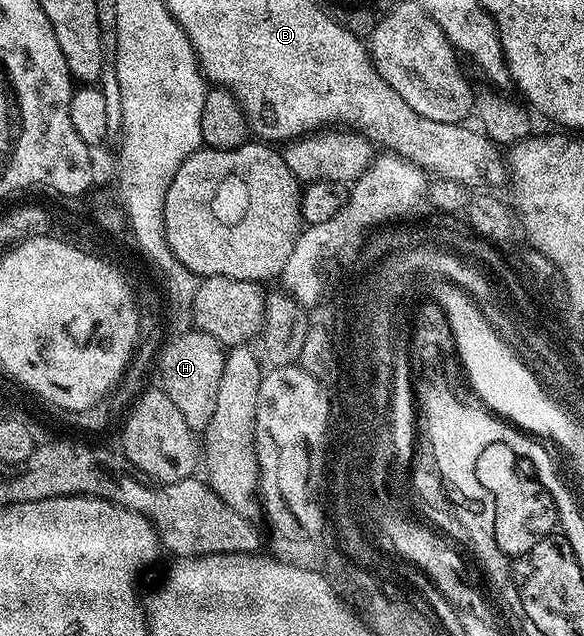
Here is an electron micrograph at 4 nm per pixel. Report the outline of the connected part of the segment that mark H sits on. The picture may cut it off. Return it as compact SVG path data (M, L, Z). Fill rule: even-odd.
M195 329L189 337L183 337L169 348L160 363L159 386L166 396L179 408L183 420L195 432L204 431L205 425L215 412L215 392L219 392L219 376L223 376L226 347L215 336Z

